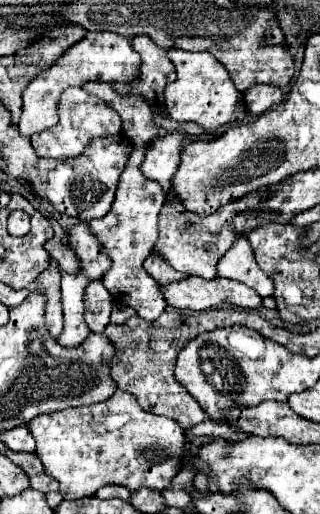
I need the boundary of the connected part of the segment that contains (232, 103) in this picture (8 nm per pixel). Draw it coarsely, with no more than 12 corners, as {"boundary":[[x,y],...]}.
{"boundary":[[168,49],[172,119],[206,131],[242,121],[246,105],[212,53]]}

